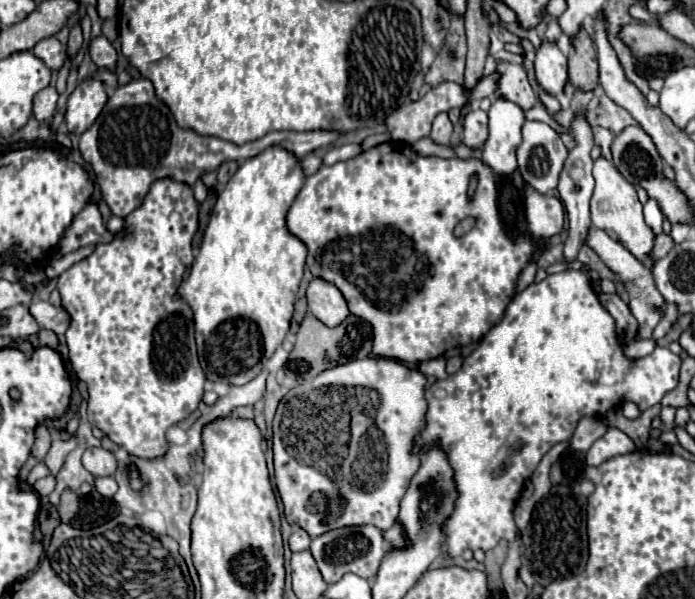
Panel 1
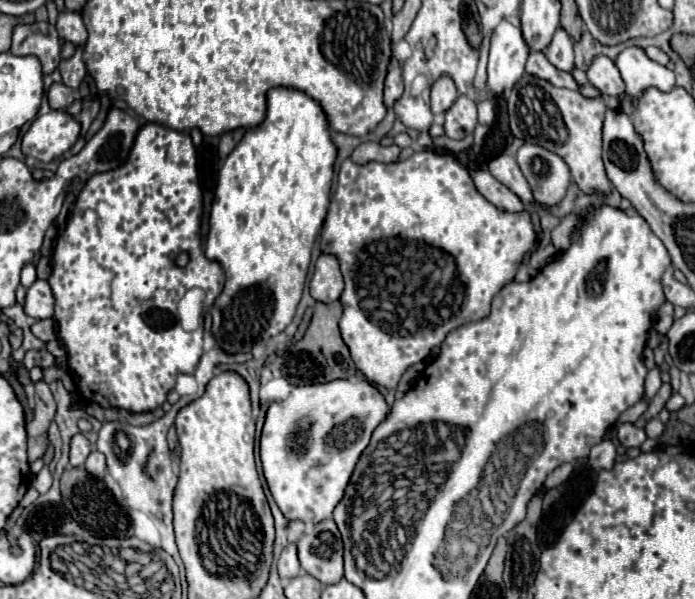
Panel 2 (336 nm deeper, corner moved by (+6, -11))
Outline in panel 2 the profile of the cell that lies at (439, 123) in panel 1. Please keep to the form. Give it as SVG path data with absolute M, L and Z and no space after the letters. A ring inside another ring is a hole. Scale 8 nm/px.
M440 76L432 84L432 112L434 114L444 114L454 100L458 98L458 90L454 88L454 80L450 76Z

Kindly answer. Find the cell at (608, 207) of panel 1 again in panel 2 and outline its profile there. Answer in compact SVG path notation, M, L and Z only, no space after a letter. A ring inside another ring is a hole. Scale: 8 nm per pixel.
M524 72L522 80L518 80L510 92L506 92L506 102L510 130L516 138L558 154L570 166L572 178L582 192L610 192L610 180L602 164L602 122L608 110L602 96L586 98L580 92L556 88L546 80L538 80L538 76Z

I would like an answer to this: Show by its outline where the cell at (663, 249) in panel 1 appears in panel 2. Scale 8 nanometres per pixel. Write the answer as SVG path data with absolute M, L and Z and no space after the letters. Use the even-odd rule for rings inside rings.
M570 214L570 216L562 218L562 222L550 232L552 244L554 244L554 248L556 248L558 252L562 252L562 250L566 250L566 248L570 246L570 234L572 234L576 222L580 222L578 214Z

